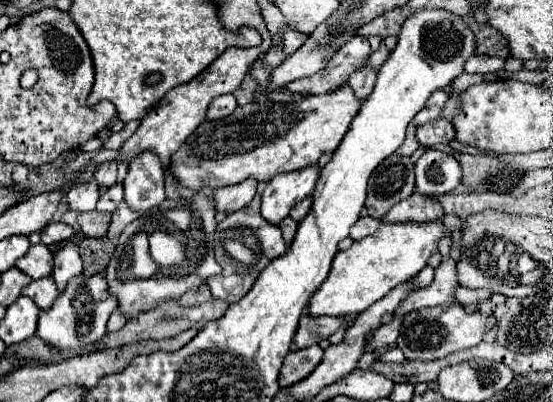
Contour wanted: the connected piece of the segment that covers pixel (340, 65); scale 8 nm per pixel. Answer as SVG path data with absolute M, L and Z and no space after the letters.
M353 35L349 39L349 43L345 43L337 51L337 55L331 57L331 63L327 63L327 67L323 67L323 71L317 71L311 77L291 81L291 85L287 85L287 89L291 93L309 91L311 95L323 95L333 89L339 89L353 71L357 71L359 67L363 67L367 63L369 55L371 55L369 41L359 35Z

